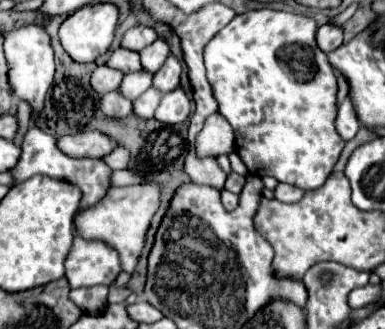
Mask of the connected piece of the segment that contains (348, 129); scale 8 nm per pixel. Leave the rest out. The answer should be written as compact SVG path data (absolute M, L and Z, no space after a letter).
M345 98L345 100L341 102L339 114L337 114L339 134L343 134L343 138L351 140L351 138L357 134L359 126L361 126L361 122L359 122L359 118L357 118L357 114L355 114L353 102L351 102L351 98Z

